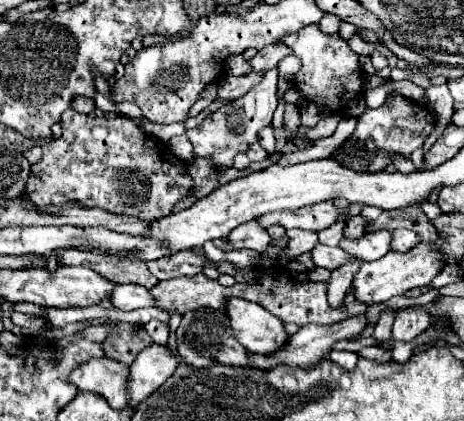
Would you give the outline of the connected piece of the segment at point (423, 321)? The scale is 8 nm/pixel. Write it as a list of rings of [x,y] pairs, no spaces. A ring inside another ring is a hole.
[[[419,305],[419,307],[409,307],[409,309],[401,309],[395,315],[395,323],[393,323],[393,339],[395,341],[413,341],[417,335],[421,335],[427,327],[431,325],[431,317],[427,315],[427,311]]]

